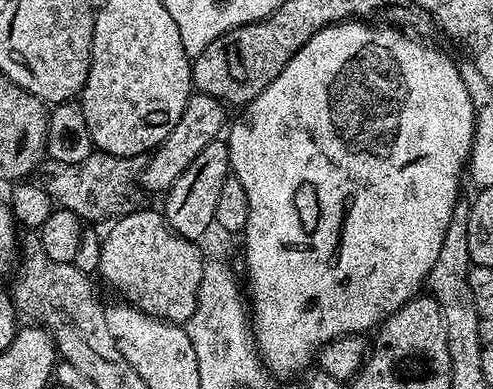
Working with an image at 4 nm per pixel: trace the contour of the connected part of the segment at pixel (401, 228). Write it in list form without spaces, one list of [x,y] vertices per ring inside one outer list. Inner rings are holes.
[[[361,19],[344,20],[308,38],[308,42],[304,42],[304,46],[300,46],[298,53],[288,62],[288,66],[276,74],[273,82],[251,104],[241,109],[242,117],[235,124],[233,121],[229,125],[224,140],[230,148],[230,171],[240,186],[248,190],[248,222],[244,233],[246,276],[250,279],[248,308],[252,313],[254,346],[269,371],[270,368],[274,372],[309,369],[315,363],[318,351],[327,342],[377,329],[382,321],[396,314],[396,310],[419,295],[421,288],[418,287],[427,283],[432,265],[440,255],[444,232],[448,230],[454,208],[460,202],[458,187],[462,184],[462,176],[464,180],[464,169],[474,141],[476,103],[470,97],[469,86],[462,81],[457,66],[444,53],[421,44],[418,41],[421,39],[394,26],[369,28],[366,24],[369,23]]]

